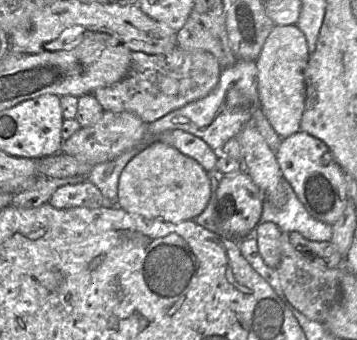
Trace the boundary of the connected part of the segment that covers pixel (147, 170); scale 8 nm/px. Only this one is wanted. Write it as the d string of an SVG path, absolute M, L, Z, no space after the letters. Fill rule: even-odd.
M153 142L125 166L118 181L117 206L150 220L183 222L204 211L211 197L208 172L176 148Z

